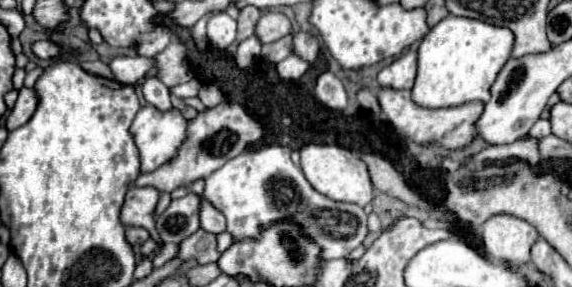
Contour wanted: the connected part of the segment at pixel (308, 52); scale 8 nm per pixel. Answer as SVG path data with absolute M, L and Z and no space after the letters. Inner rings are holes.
M297 32L293 36L293 44L295 44L295 54L305 58L307 62L313 62L319 56L319 40L309 32Z

